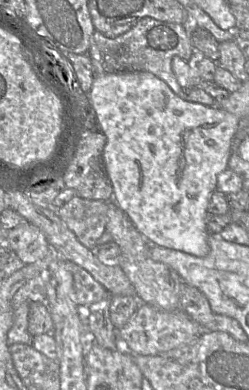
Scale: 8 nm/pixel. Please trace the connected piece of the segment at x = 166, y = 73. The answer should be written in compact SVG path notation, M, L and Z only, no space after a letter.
M153 18L139 20L129 31L115 38L108 38L95 30L91 37L88 55L95 75L106 75L122 72L150 72L163 80L180 98L183 88L178 84L172 71L172 60L180 57L186 62L193 56L191 27Z

